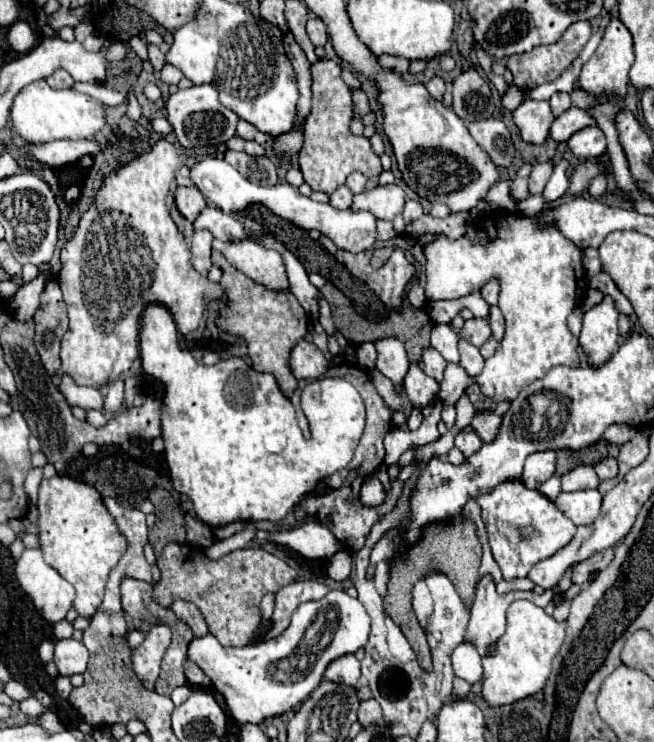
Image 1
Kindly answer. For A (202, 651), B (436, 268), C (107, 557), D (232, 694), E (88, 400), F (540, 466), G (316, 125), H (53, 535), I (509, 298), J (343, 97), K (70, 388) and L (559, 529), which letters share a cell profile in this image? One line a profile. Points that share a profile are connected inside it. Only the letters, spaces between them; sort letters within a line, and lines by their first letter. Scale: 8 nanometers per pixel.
A D
B I
C H
E K
F
G J
L

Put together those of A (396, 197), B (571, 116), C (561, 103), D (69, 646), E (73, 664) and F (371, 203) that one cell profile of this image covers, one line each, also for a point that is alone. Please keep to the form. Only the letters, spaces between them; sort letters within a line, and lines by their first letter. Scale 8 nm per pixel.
A F
B
C
D E

